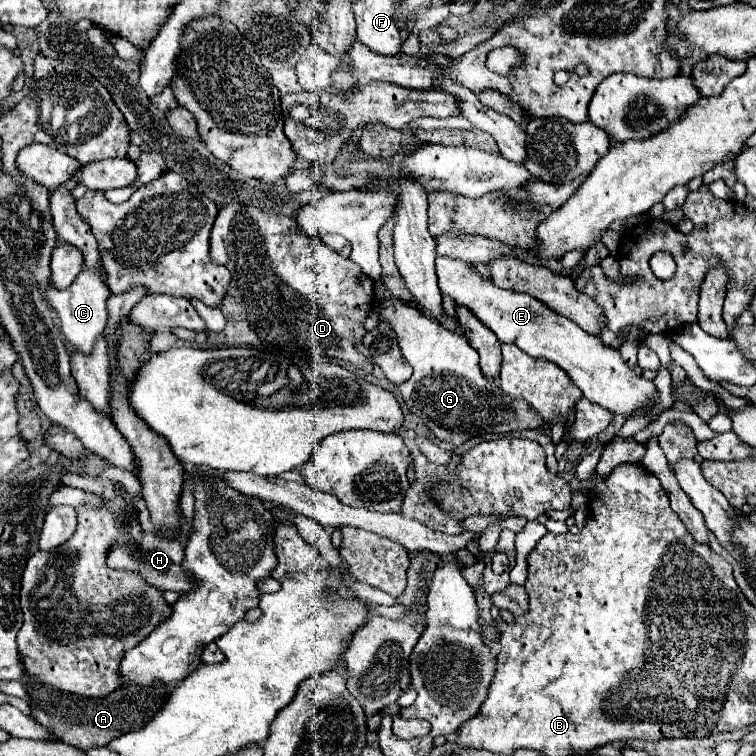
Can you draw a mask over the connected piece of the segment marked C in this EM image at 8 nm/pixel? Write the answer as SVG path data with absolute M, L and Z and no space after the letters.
M99 262L97 268L85 268L79 272L79 276L73 280L73 284L67 290L56 290L52 287L43 288L46 298L53 304L61 318L61 330L65 336L65 344L69 350L79 350L83 354L89 354L97 336L105 330L107 324L107 298L111 296L111 290L105 284L105 270Z

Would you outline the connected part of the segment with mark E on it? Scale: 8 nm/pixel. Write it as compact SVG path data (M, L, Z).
M438 256L435 268L443 294L449 294L457 304L471 308L473 314L495 332L499 342L511 342L525 354L533 358L545 358L563 368L589 402L629 418L659 394L653 380L645 380L633 368L629 368L619 350L603 344L599 336L583 332L575 322L559 316L533 296L497 288L493 282L481 278L467 262L461 260L457 262L454 258Z

